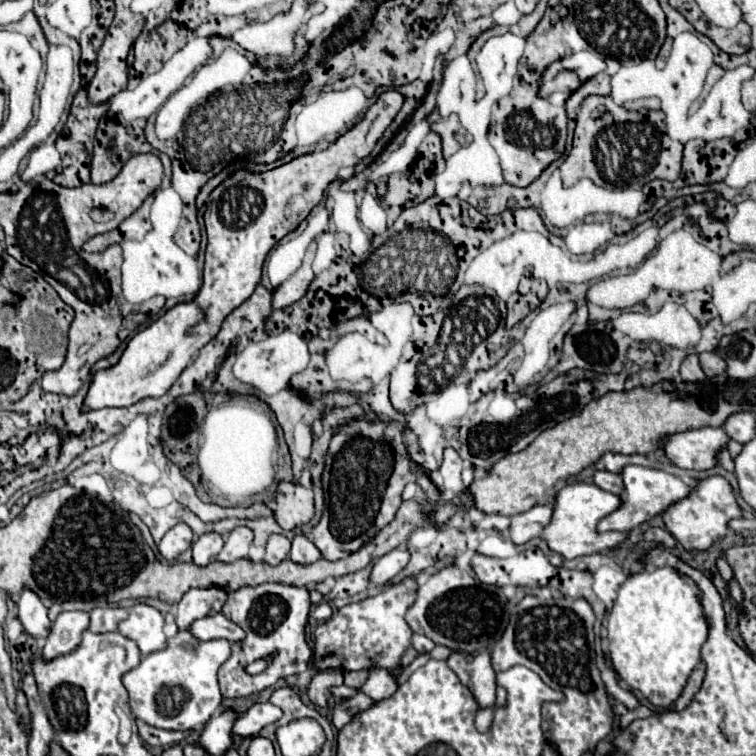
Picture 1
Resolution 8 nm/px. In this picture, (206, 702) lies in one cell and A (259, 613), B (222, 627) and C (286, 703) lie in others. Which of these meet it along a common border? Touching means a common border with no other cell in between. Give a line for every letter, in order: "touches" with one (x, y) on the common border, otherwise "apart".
A: touches (219, 668)
B: touches (208, 639)
C: apart

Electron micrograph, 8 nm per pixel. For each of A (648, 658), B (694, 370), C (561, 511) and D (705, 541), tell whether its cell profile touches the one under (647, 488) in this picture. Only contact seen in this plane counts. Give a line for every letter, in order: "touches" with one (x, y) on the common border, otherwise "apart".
A: apart
B: apart
C: touches (606, 515)
D: touches (678, 500)

